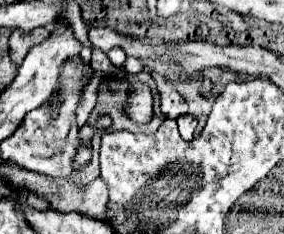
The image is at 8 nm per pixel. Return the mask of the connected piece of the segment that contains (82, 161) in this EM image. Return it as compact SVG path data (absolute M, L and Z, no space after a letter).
M85 144L85 148L79 148L79 152L77 152L77 160L73 160L75 164L73 164L73 170L77 172L77 170L81 170L83 166L87 166L89 162L91 162L91 146L87 146Z

